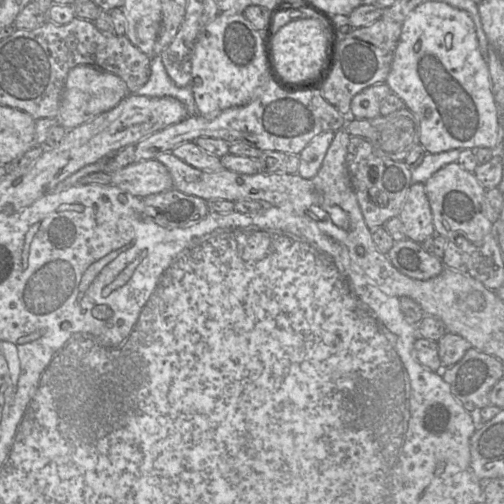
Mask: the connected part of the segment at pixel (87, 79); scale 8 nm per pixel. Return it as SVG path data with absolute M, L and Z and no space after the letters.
M77 65L68 72L56 119L59 125L71 130L112 109L129 93L119 76L91 65Z

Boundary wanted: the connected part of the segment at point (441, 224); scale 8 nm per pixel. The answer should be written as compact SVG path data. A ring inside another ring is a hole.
M458 162L450 163L438 170L424 185L437 235L448 240L463 235L472 243L481 243L485 237L494 233L494 223L486 215L487 190L474 173L465 170Z

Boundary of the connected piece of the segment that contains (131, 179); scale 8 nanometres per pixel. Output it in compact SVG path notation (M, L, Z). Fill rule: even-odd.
M156 159L133 163L109 174L112 185L139 198L173 189L170 172Z

